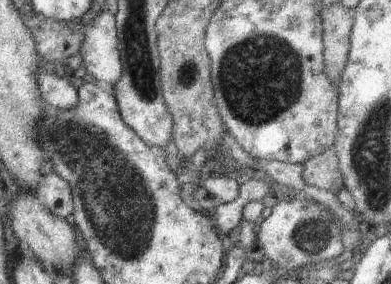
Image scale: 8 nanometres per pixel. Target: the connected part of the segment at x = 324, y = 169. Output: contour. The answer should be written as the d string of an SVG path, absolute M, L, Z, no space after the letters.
M334 145L303 164L302 179L308 185L327 189L334 194L345 188Z

